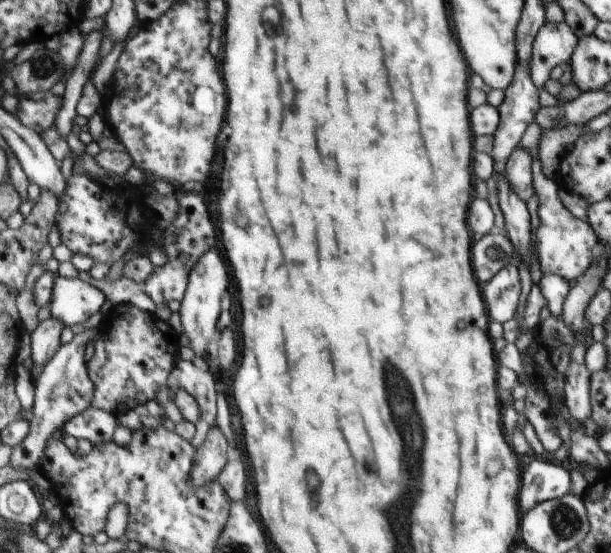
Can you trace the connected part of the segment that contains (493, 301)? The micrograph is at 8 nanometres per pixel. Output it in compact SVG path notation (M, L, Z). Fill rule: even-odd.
M516 263L508 264L485 285L484 295L488 299L488 313L491 313L492 319L503 324L514 319L522 295Z

